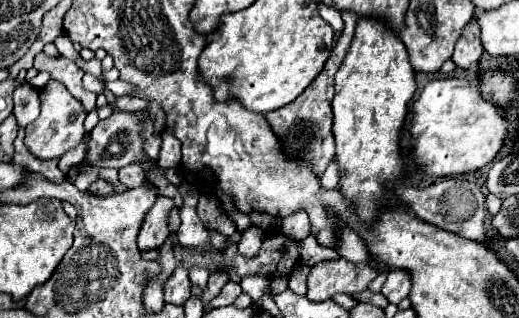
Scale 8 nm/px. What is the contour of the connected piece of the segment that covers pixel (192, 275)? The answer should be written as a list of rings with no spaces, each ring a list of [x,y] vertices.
[[[193,267],[193,269],[189,269],[189,279],[192,285],[204,288],[207,285],[207,279],[209,279],[209,271],[205,271],[201,267]]]

